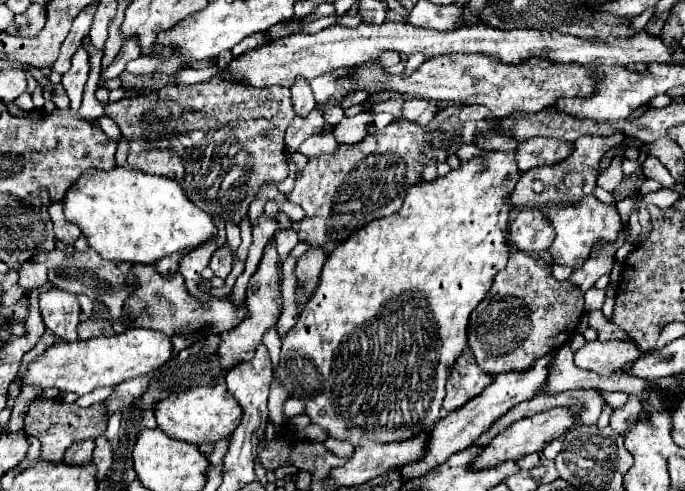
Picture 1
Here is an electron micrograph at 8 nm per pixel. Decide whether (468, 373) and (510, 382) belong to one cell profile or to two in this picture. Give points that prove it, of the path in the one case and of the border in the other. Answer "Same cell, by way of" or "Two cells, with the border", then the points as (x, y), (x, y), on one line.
Two cells, with the border (444, 413), (465, 407), (470, 399), (477, 397), (490, 383), (494, 382), (495, 376)

